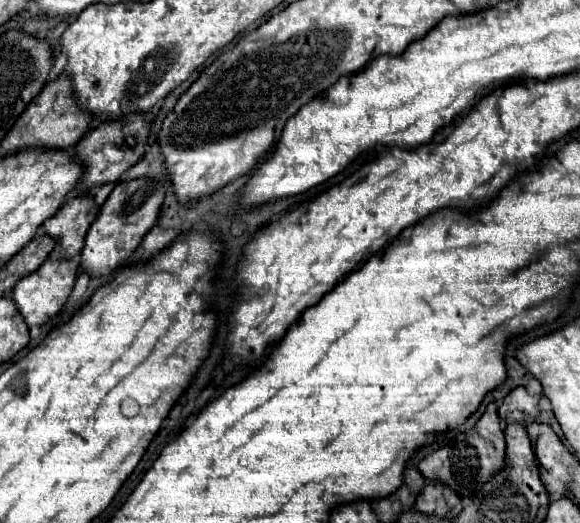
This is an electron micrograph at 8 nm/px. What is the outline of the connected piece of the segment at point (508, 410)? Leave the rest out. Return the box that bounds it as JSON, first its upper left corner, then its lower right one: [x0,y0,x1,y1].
[499,388,539,424]

